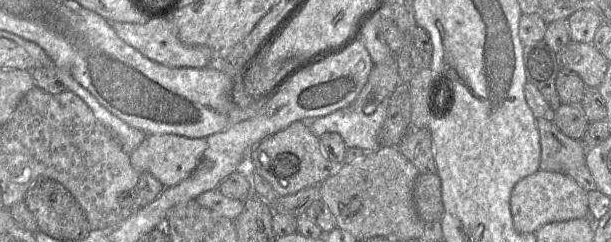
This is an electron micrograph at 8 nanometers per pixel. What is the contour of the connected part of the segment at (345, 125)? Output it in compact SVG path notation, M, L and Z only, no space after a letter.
M390 97L383 99L371 114L365 114L363 110L354 108L352 103L326 116L305 118L302 122L319 138L325 133L336 132L341 135L347 148L358 147L366 152L372 152L380 147L378 135L387 116L389 101Z

